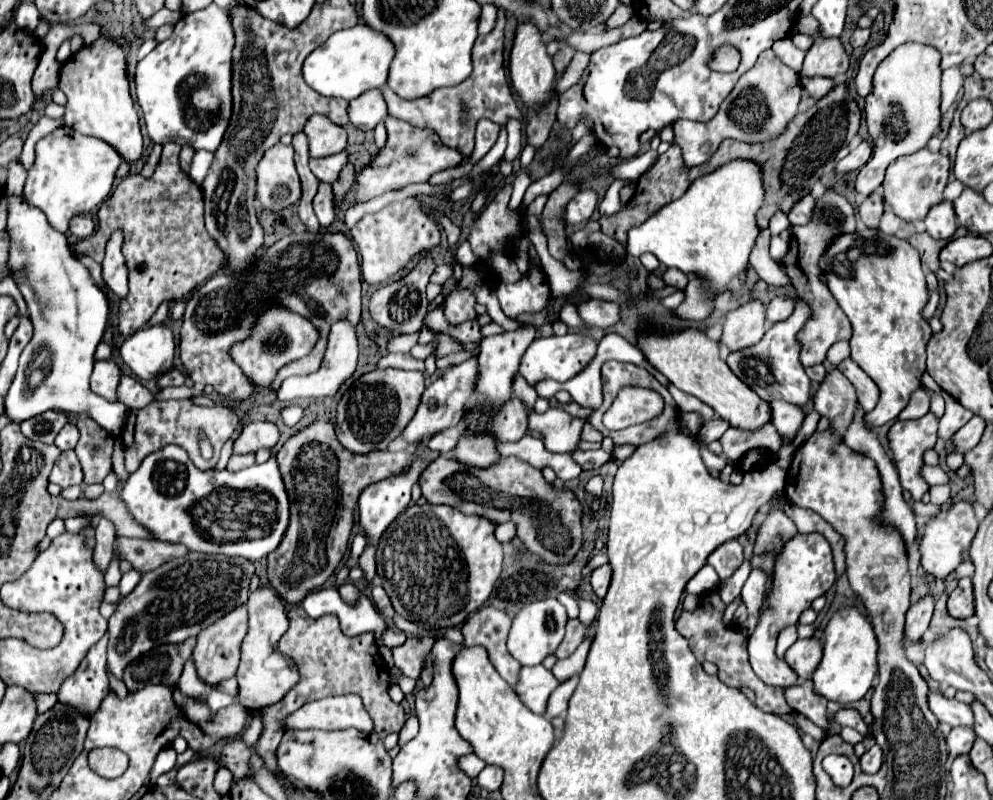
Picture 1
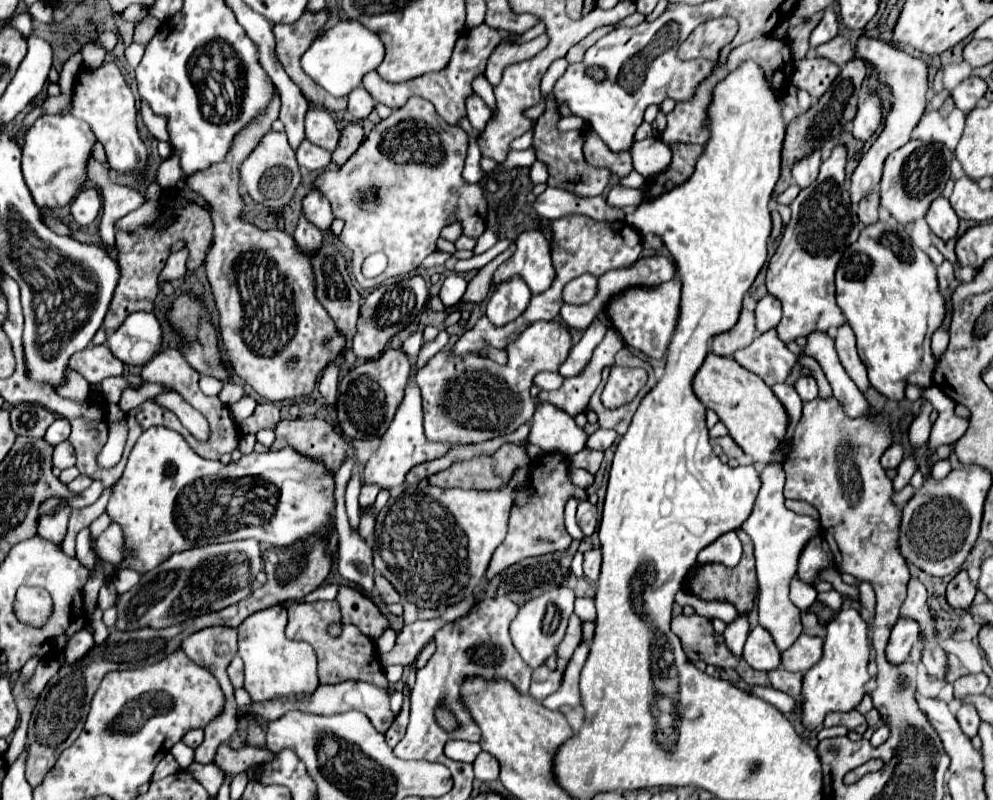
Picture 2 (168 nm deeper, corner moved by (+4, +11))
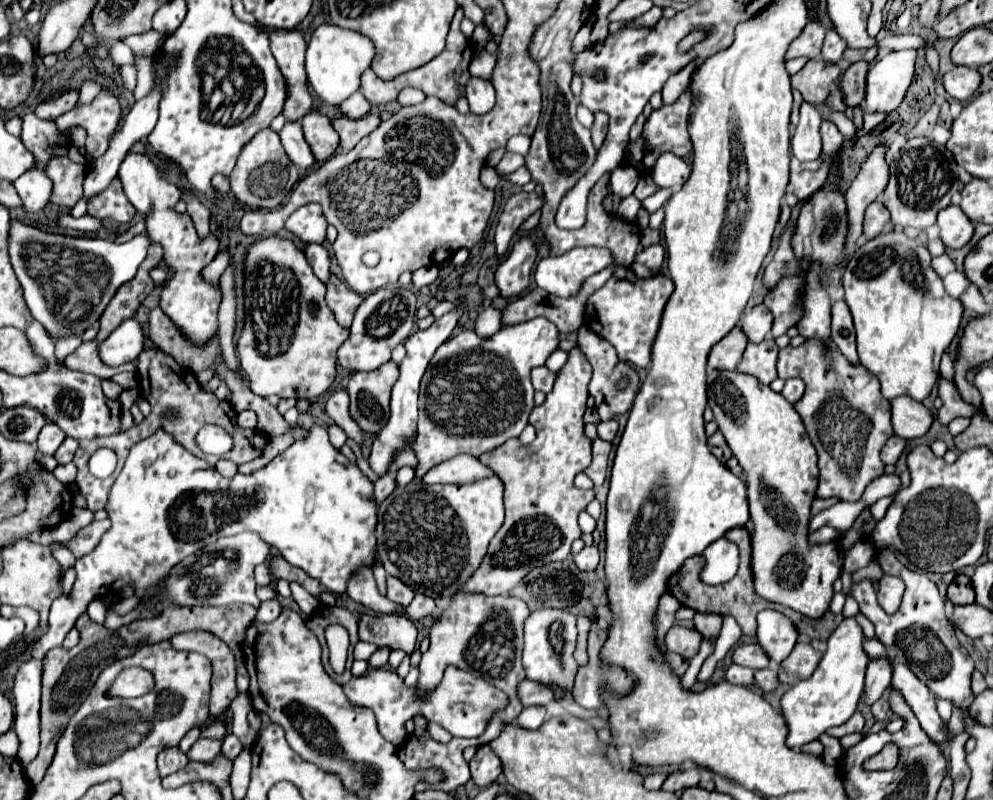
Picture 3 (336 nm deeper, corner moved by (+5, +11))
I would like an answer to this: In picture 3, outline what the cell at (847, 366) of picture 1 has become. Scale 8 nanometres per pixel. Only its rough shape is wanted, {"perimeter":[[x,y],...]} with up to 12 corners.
{"perimeter":[[845,301],[833,305],[831,339],[851,365],[859,365],[855,327]]}

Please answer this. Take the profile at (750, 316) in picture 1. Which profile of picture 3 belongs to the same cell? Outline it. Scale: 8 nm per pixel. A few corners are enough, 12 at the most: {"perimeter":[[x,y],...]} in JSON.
{"perimeter":[[739,325],[711,349],[711,369],[737,369],[747,337]]}

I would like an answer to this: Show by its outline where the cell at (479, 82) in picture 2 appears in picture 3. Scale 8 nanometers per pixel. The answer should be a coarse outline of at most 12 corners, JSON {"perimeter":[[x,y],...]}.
{"perimeter":[[477,49],[471,61],[471,77],[491,79],[495,57]]}

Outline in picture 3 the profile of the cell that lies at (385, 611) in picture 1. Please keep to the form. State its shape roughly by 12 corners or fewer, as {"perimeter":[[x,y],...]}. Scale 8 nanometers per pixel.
{"perimeter":[[387,577],[387,597],[409,605],[413,593],[405,583]]}

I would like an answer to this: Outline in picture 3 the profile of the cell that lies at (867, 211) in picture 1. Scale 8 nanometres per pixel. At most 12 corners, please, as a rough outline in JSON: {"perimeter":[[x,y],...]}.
{"perimeter":[[879,199],[867,207],[863,233],[877,237],[889,221],[889,211]]}

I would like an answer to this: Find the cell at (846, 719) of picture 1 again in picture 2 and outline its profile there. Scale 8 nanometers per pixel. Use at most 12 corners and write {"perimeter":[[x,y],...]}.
{"perimeter":[[858,711],[828,715],[824,727],[848,727],[864,735],[866,719]]}

